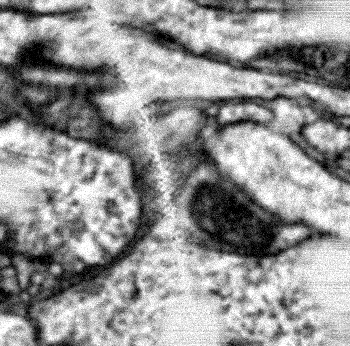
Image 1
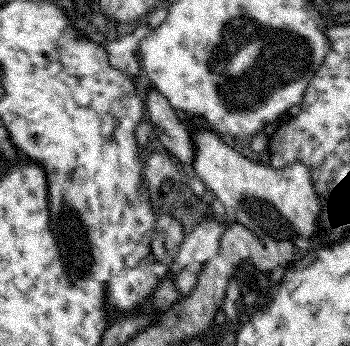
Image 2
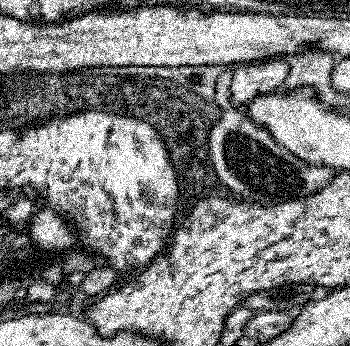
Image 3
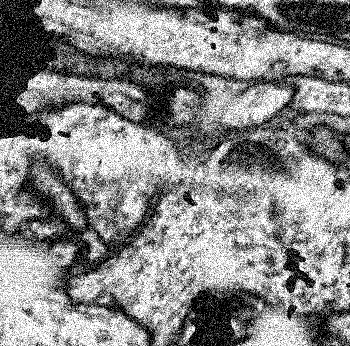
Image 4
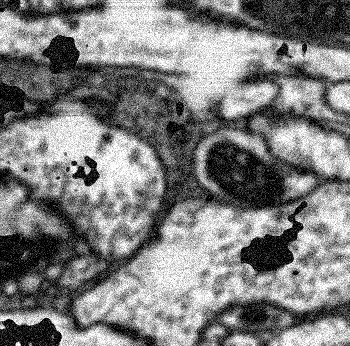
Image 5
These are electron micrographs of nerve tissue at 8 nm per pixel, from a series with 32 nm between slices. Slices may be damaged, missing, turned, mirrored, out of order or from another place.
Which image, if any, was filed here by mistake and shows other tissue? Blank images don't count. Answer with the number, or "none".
2

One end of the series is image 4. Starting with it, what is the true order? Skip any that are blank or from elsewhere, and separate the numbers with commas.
4, 5, 3, 1

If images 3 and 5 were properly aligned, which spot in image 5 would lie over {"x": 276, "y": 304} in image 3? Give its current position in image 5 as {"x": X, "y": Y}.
{"x": 251, "y": 326}

